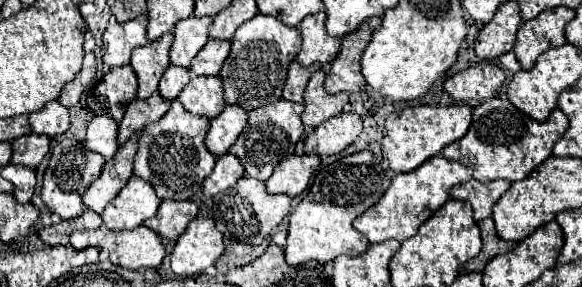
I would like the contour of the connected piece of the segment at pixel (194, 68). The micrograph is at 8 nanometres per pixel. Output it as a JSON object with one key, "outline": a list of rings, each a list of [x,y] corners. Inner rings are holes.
{"outline":[[[211,38],[191,62],[191,74],[193,76],[215,76],[219,74],[227,56],[229,56],[229,42]]]}

